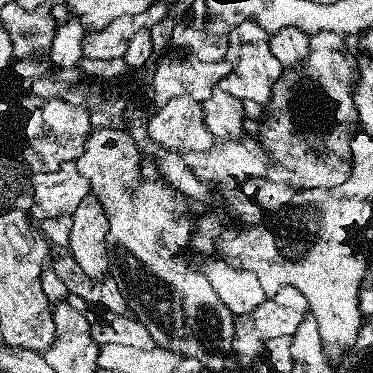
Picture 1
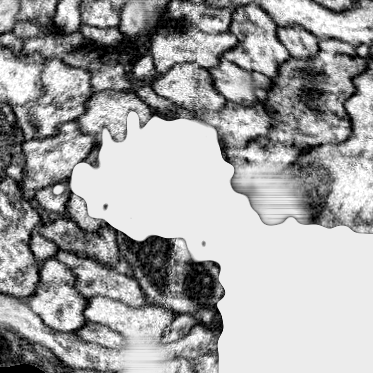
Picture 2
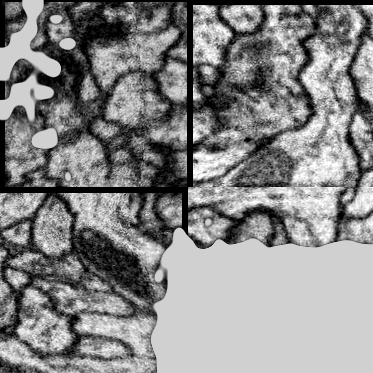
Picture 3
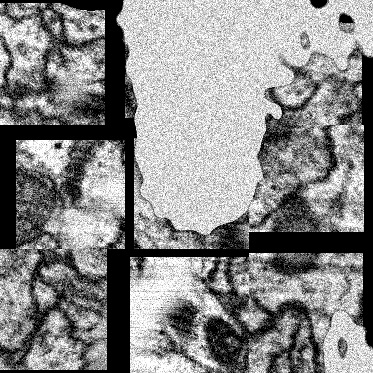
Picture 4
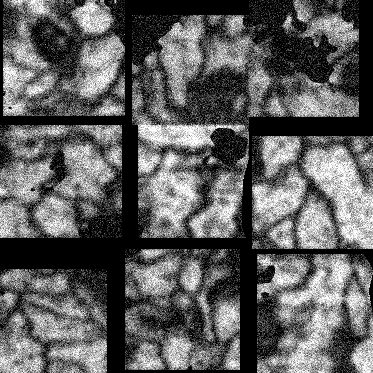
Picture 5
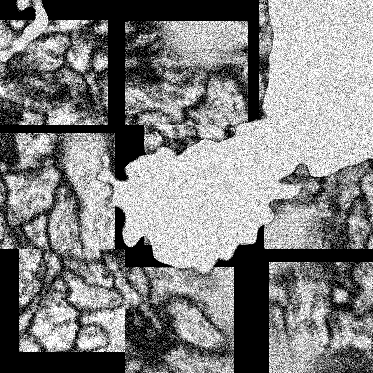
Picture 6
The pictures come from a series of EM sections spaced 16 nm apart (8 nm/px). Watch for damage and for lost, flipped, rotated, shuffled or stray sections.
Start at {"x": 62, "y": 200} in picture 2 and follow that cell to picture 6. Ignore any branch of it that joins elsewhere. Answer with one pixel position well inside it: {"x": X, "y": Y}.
{"x": 37, "y": 234}

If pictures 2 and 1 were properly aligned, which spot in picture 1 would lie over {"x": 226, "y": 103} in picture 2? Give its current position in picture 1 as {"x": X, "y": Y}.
{"x": 214, "y": 140}

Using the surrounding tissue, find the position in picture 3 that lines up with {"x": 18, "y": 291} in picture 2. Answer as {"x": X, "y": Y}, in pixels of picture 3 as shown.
{"x": 2, "y": 322}

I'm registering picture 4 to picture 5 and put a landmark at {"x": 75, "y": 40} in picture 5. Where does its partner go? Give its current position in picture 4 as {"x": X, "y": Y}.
{"x": 244, "y": 342}

